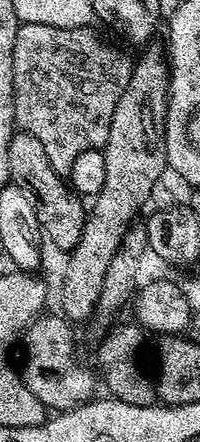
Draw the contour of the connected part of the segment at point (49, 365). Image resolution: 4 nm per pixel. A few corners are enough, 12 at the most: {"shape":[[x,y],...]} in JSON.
{"shape":[[37,316],[20,375],[47,410],[95,399],[100,380],[74,349],[71,321]]}

